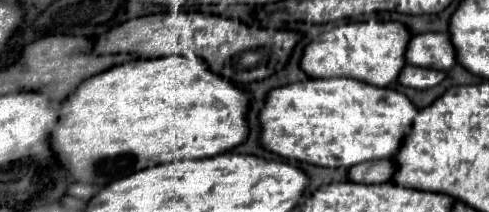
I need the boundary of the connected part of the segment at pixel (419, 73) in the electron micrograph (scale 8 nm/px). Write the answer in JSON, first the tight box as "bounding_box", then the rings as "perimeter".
{"bounding_box":[399,66,447,90],"perimeter":[[[407,66],[407,70],[403,70],[399,74],[399,84],[407,86],[407,88],[427,90],[427,88],[433,88],[433,86],[441,84],[445,78],[447,78],[447,72],[437,72],[437,70],[429,70],[429,68],[417,68],[417,66]]]}

